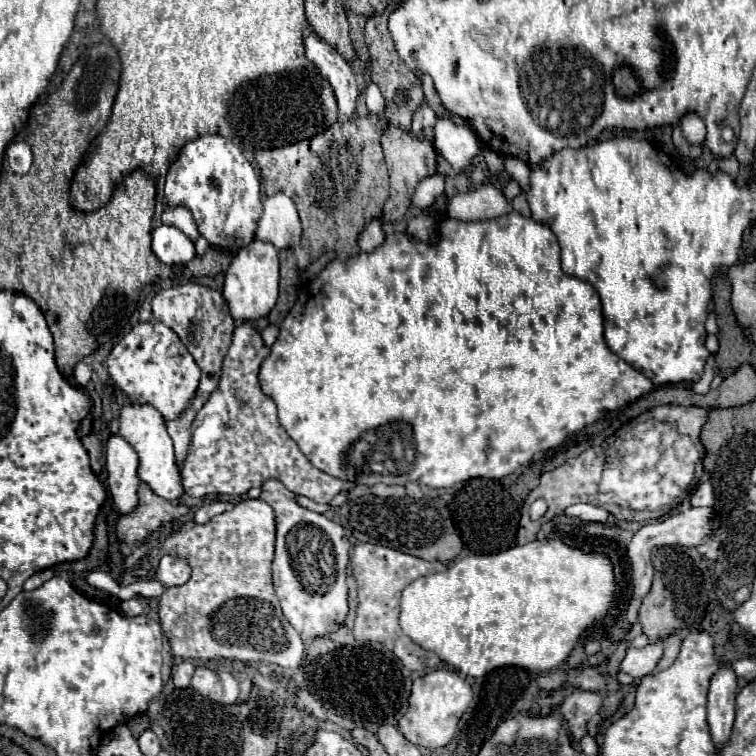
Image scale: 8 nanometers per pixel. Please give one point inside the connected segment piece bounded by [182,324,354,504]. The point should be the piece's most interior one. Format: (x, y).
(238, 443)

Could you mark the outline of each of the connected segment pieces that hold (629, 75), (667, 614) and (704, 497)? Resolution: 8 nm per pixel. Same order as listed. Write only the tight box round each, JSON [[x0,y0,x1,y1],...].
[[614,66,640,96],[640,576,678,642],[690,482,714,506]]

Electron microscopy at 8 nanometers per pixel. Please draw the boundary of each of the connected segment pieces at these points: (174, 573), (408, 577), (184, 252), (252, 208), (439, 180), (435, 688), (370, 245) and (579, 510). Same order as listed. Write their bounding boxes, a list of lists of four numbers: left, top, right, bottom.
[[154,554,192,588],[352,544,446,672],[152,226,194,266],[162,134,262,254],[412,174,444,210],[398,670,474,750],[360,220,384,252],[564,504,610,522]]

